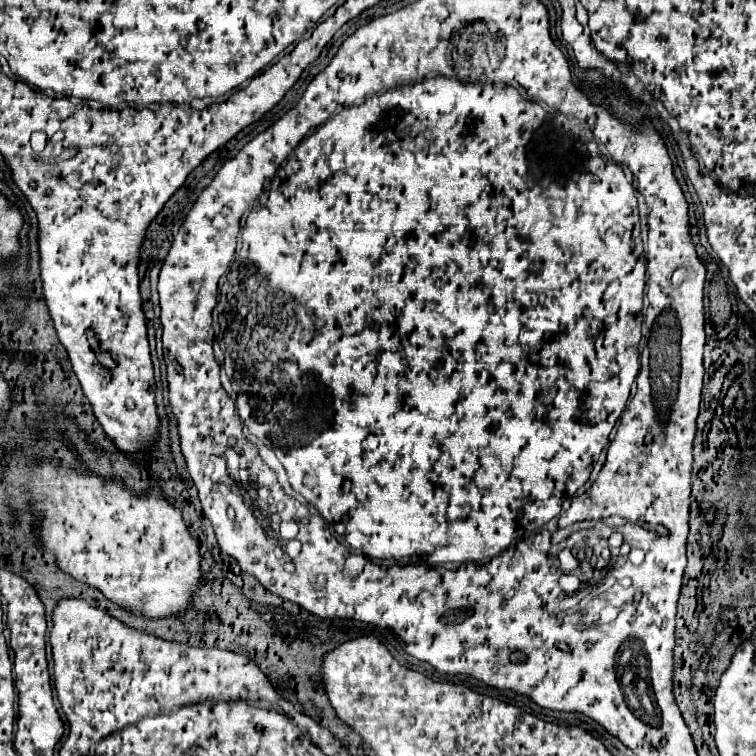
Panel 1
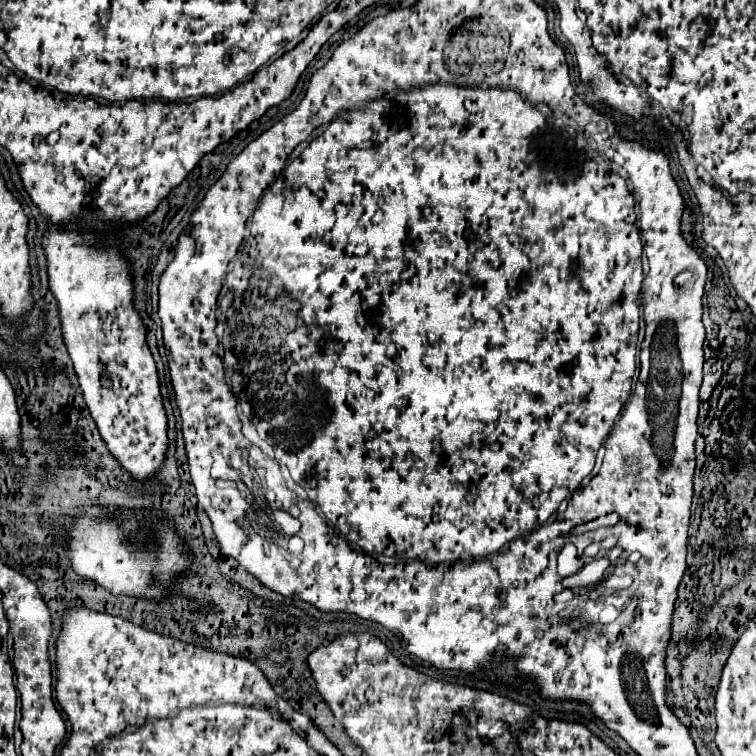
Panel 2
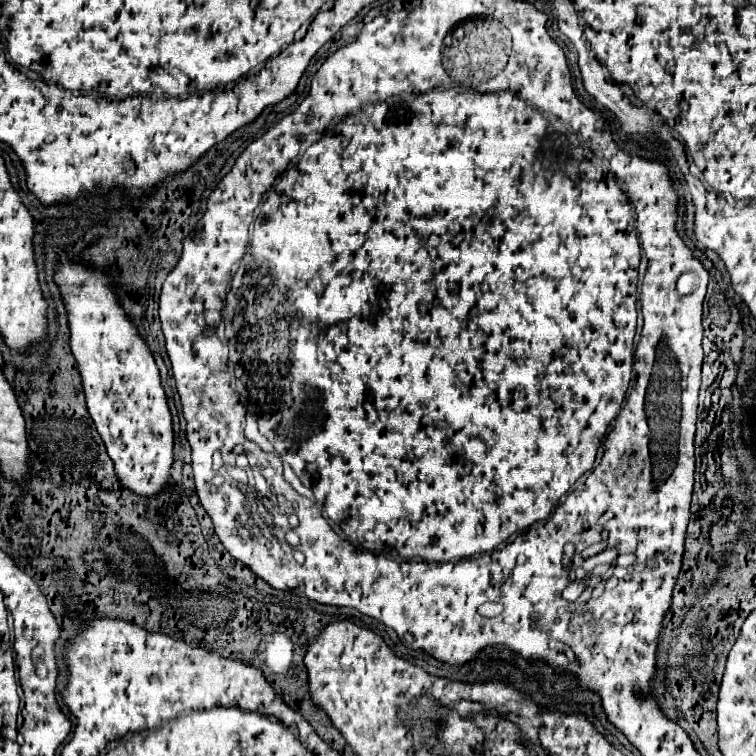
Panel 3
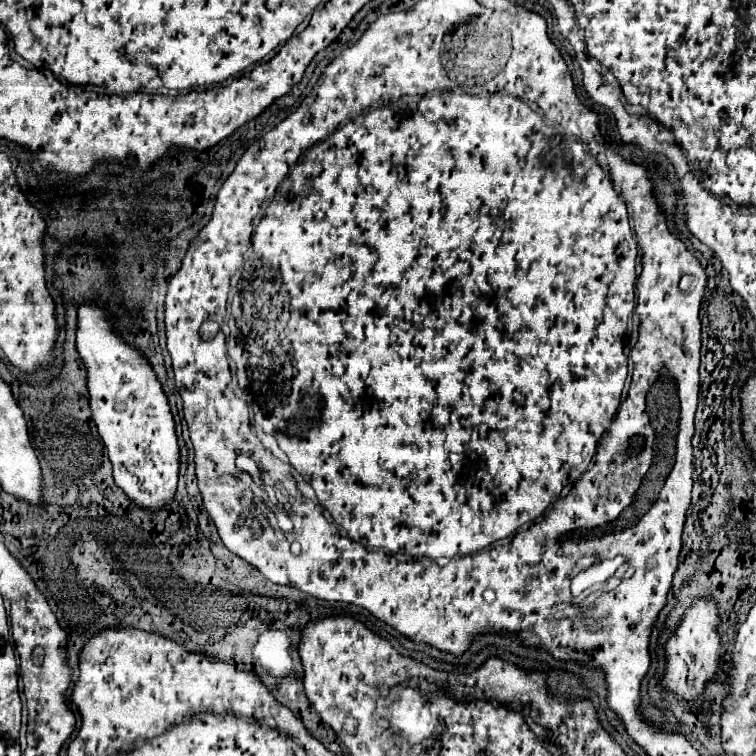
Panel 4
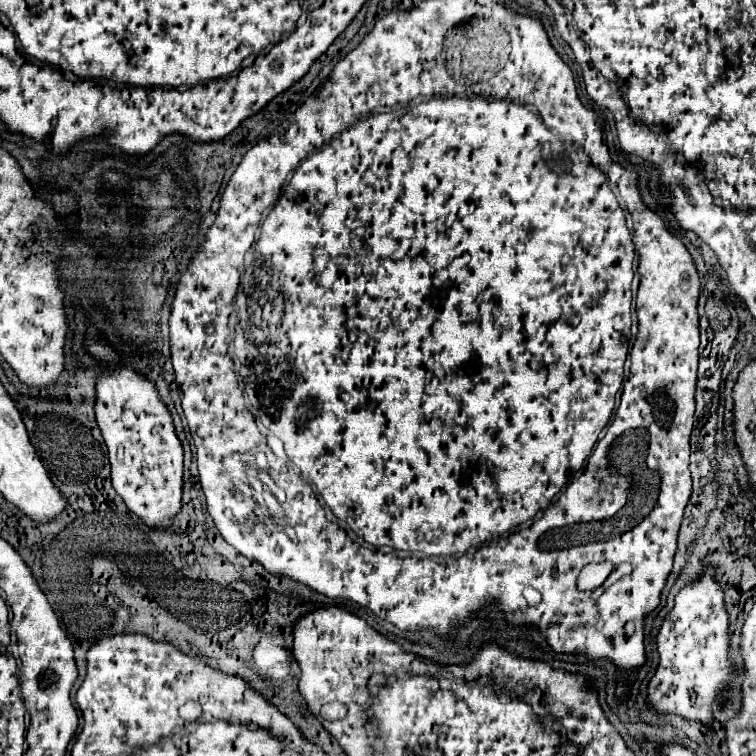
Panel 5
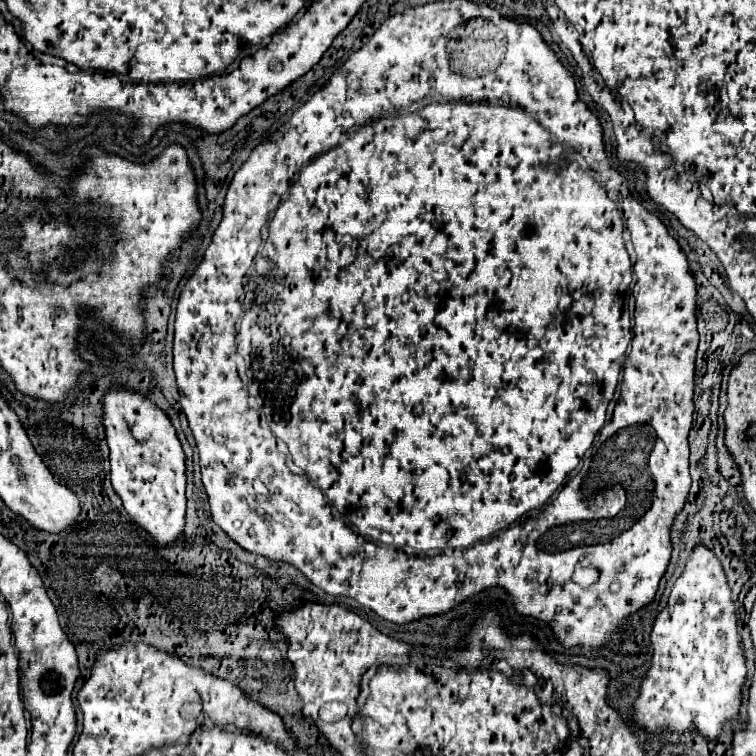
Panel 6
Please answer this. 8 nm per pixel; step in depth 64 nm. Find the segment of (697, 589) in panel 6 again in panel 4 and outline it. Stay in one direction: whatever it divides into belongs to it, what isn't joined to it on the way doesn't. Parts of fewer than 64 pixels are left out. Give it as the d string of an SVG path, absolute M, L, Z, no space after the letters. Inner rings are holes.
M700 598L686 610L686 618L678 626L676 634L666 644L666 674L664 688L672 690L676 696L684 700L694 700L704 692L708 680L712 680L720 668L720 638L716 632L718 626L718 610L710 598Z

